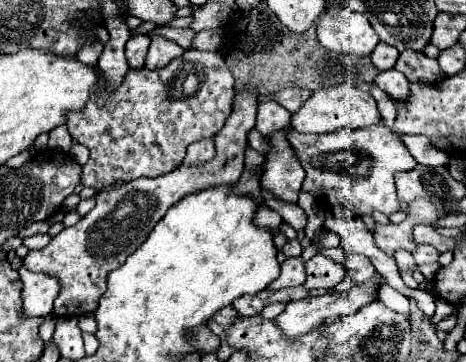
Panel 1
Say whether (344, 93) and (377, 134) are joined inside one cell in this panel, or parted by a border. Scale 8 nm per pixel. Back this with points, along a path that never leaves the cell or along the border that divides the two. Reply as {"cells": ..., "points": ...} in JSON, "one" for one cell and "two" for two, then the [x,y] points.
{"cells":"two","points":[[291,128],[303,134],[324,134],[333,133],[343,128],[357,129],[382,123]]}

